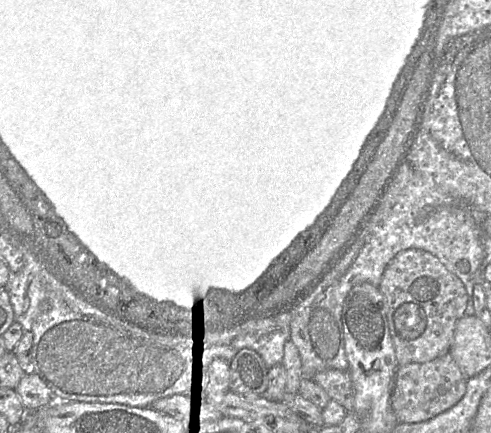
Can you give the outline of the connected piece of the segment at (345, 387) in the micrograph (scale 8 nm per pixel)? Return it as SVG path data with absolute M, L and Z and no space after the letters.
M326 369L316 373L312 380L321 386L331 399L338 402L347 412L354 405L354 388L348 371Z

